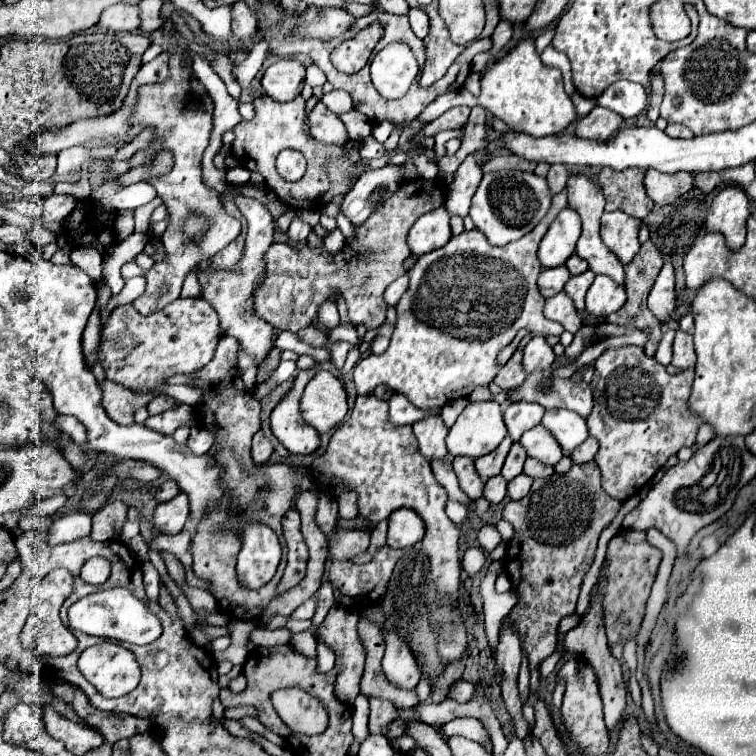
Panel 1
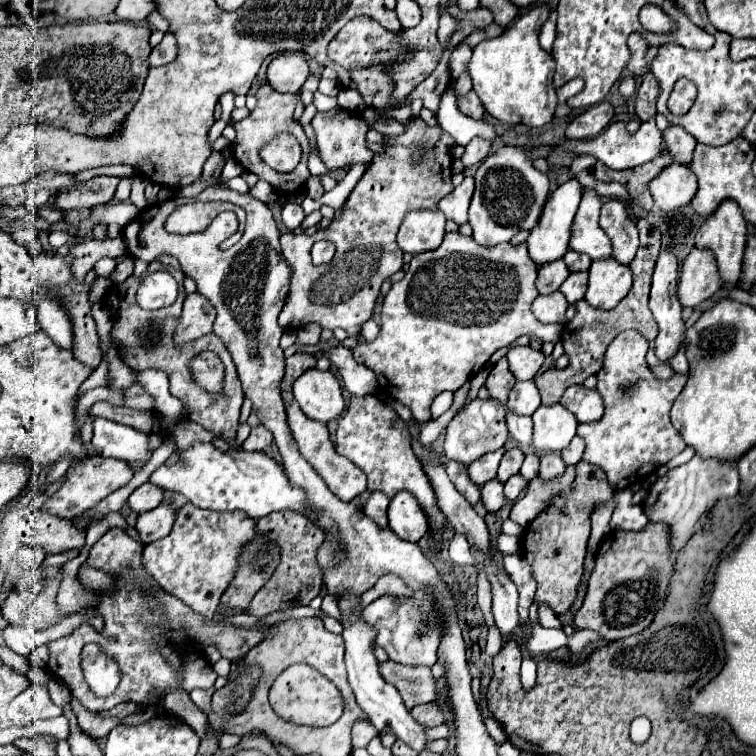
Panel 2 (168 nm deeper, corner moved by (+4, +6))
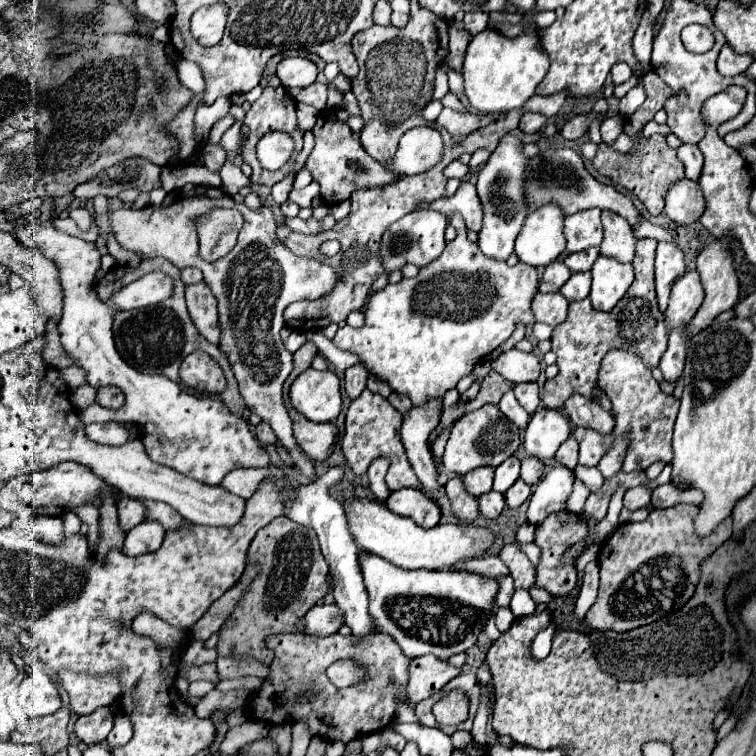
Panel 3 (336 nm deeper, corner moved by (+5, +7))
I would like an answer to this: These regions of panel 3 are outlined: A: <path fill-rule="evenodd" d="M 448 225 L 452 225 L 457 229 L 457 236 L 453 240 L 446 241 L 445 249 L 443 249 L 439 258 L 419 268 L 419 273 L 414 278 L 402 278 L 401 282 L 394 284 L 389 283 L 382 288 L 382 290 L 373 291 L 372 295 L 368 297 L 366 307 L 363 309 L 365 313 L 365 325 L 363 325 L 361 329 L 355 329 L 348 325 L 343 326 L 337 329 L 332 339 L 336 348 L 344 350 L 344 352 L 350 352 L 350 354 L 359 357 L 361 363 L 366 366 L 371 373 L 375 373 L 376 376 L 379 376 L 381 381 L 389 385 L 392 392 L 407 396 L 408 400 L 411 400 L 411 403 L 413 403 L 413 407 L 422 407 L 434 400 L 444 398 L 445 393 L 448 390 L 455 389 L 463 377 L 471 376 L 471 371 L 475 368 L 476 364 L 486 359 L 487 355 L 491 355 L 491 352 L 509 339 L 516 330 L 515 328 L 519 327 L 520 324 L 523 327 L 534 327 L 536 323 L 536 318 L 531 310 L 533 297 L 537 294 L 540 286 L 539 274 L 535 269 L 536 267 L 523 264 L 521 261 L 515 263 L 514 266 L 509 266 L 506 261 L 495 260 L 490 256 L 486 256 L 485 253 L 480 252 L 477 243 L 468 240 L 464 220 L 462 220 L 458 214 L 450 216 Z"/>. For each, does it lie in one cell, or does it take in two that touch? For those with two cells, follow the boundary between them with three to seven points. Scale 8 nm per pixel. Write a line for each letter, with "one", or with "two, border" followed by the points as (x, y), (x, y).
A: one

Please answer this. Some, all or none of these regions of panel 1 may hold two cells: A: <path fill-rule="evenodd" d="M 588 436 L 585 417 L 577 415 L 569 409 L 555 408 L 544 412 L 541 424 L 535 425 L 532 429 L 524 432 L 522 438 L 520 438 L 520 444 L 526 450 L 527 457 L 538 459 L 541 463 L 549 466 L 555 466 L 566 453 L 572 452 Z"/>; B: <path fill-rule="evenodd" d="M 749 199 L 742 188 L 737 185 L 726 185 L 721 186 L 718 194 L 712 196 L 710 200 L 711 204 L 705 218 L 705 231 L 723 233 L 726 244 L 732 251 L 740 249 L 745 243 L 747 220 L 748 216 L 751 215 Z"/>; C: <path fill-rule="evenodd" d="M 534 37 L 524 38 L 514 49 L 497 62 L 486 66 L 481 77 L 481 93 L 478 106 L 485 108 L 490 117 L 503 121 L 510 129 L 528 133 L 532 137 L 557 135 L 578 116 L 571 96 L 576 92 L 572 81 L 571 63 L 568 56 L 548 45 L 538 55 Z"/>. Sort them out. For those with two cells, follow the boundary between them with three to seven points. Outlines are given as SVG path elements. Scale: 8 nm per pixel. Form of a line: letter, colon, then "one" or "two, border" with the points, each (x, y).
A: two, border (540, 424), (555, 439), (565, 453)
B: one
C: two, border (539, 55), (539, 59), (544, 65), (557, 68), (560, 71), (563, 88), (570, 96)

